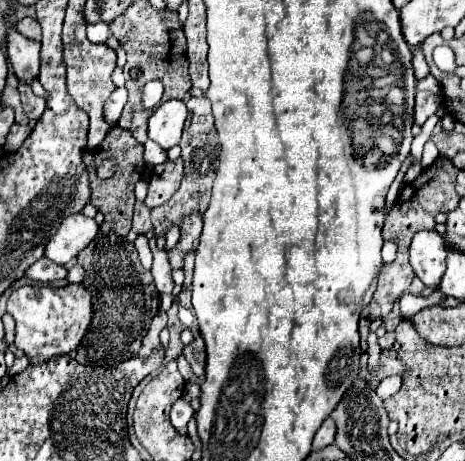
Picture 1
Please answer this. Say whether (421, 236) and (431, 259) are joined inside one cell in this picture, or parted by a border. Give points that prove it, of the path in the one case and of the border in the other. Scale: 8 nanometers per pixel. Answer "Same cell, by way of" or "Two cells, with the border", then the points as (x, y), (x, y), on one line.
Same cell, by way of (428, 248)

